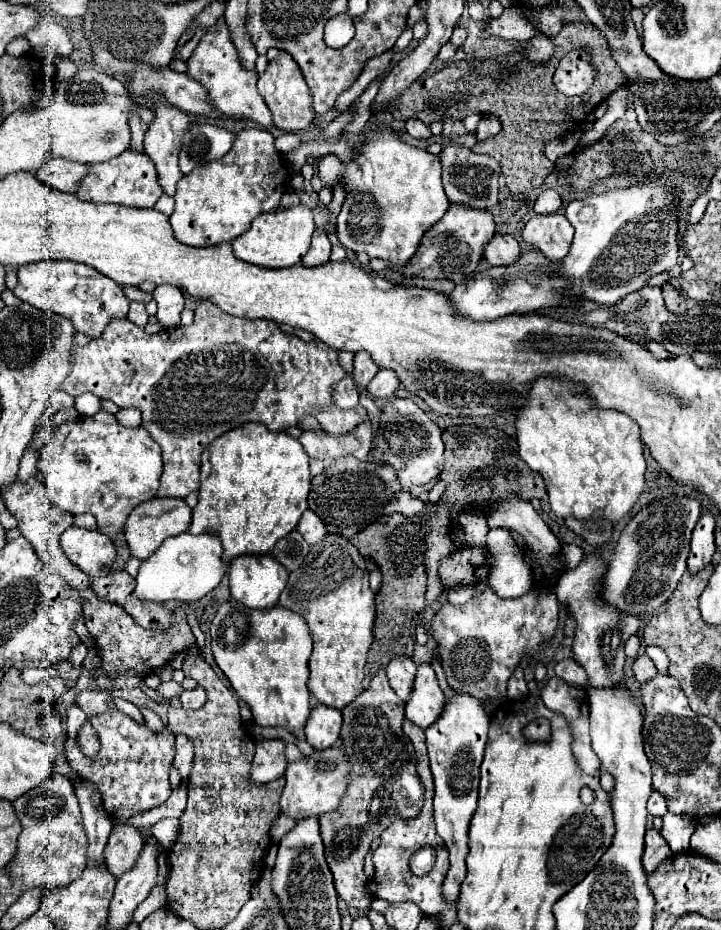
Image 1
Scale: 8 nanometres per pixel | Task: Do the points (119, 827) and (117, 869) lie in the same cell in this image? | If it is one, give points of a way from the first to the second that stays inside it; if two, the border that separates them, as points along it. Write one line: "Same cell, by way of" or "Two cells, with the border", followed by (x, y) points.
Same cell, by way of (125, 839), (131, 850)

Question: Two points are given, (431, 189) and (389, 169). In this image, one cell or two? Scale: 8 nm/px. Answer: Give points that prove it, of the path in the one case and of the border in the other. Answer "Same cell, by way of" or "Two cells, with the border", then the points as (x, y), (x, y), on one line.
Same cell, by way of (425, 193), (400, 172)

